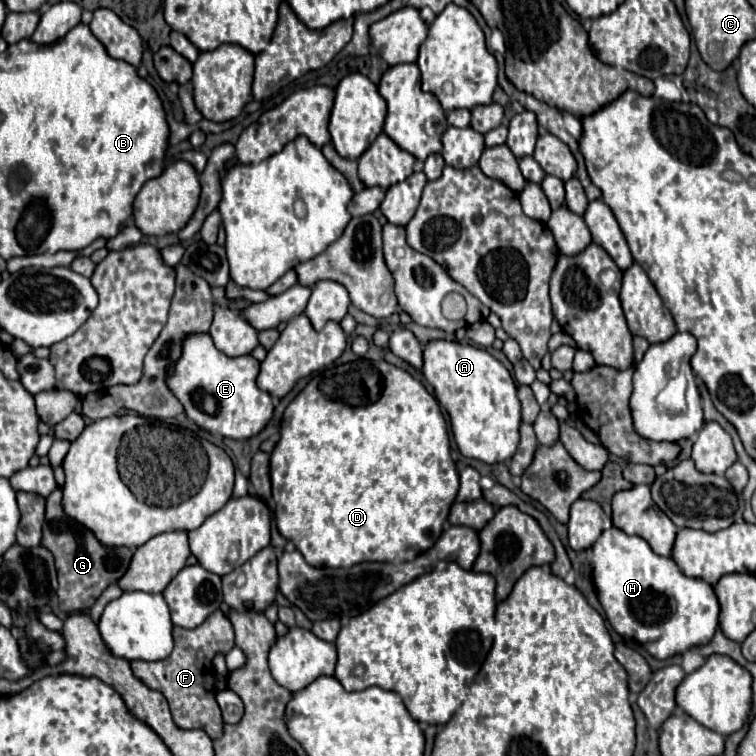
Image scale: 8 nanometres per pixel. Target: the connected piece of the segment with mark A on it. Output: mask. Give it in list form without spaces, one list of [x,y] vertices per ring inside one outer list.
[[[430,340],[428,344],[424,344],[422,374],[428,380],[428,384],[434,388],[434,394],[440,406],[450,416],[452,434],[462,456],[476,458],[486,464],[504,462],[512,458],[518,446],[518,438],[520,438],[518,426],[522,420],[520,420],[520,400],[516,396],[516,384],[504,364],[500,364],[484,348],[478,348],[472,344],[460,344],[460,342],[450,342],[450,340]]]

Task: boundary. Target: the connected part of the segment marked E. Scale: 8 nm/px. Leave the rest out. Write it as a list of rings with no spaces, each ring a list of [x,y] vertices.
[[[186,334],[186,342],[182,342],[182,358],[170,364],[166,372],[166,384],[170,392],[182,402],[186,416],[196,422],[200,428],[210,434],[222,434],[226,438],[244,440],[258,434],[268,420],[272,418],[270,394],[256,386],[256,376],[260,370],[260,362],[250,356],[226,356],[220,352],[210,334]]]

